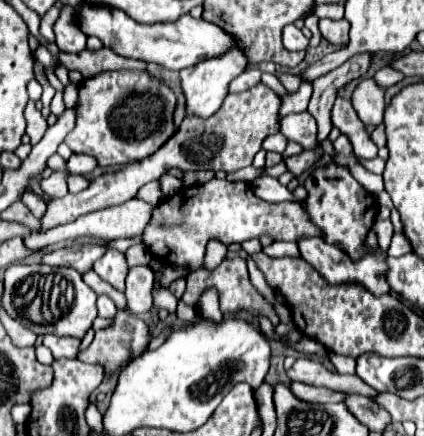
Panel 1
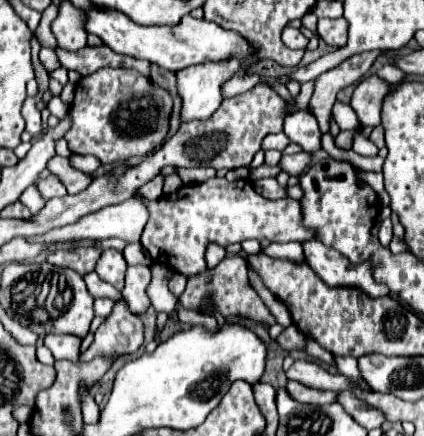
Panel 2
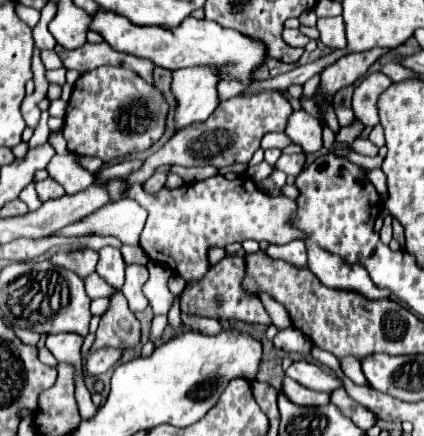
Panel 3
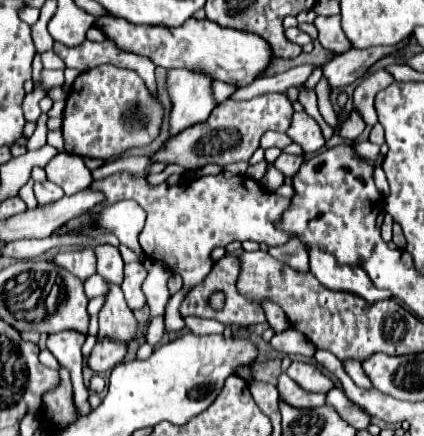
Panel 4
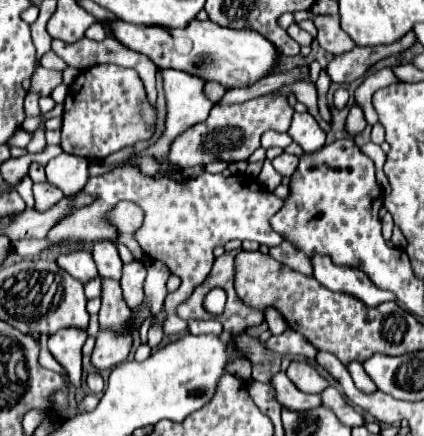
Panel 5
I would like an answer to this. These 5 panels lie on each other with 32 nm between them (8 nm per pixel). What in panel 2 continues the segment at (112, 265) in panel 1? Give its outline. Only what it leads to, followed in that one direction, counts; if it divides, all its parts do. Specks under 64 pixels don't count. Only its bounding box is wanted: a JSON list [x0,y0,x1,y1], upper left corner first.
[96,248,126,290]

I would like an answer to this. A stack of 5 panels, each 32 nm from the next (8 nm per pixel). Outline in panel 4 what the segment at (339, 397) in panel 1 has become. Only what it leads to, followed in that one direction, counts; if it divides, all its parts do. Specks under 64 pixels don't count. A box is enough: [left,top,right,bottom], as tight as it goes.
[278,372,324,408]

